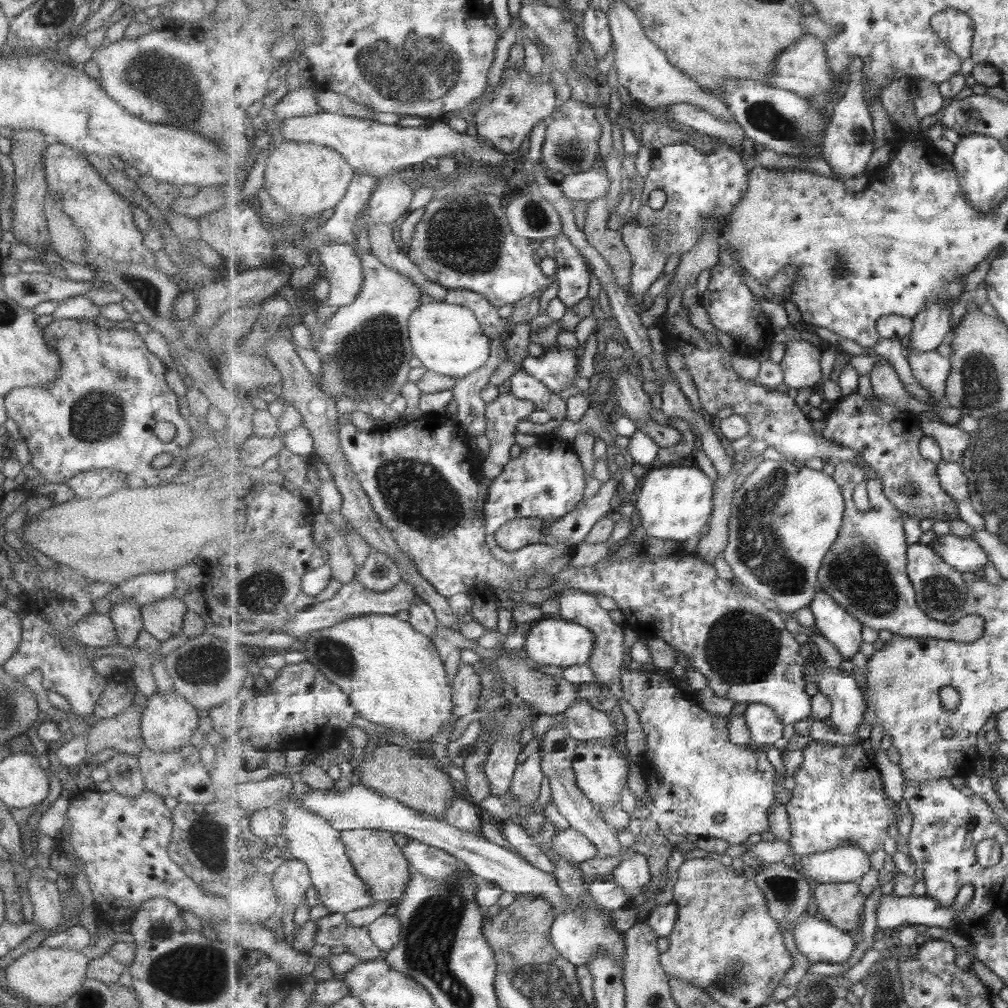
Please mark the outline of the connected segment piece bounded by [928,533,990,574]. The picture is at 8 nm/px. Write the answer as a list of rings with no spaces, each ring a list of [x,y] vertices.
[[[949,533],[934,538],[928,546],[933,547],[942,556],[943,561],[963,574],[983,571],[985,564],[990,562],[979,543],[970,537],[959,538]]]

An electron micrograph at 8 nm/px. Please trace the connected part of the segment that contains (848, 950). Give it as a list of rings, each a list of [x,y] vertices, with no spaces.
[[[805,913],[794,928],[798,949],[811,964],[843,964],[855,952],[855,940],[827,919]]]

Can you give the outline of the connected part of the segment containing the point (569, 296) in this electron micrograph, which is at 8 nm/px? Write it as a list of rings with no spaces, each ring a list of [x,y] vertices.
[[[559,233],[557,237],[546,238],[542,247],[535,249],[535,255],[538,259],[548,256],[555,260],[558,269],[555,277],[560,284],[558,297],[567,307],[572,309],[589,296],[589,266],[569,236]]]

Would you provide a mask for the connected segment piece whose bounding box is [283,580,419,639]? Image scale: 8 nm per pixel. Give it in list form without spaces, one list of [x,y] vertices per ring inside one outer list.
[[[353,580],[351,583],[345,583],[333,598],[314,604],[309,609],[298,612],[295,617],[286,622],[286,625],[283,627],[283,633],[293,637],[293,639],[298,639],[301,636],[305,636],[305,634],[309,635],[319,630],[325,630],[325,628],[329,628],[330,626],[335,626],[339,621],[351,618],[352,616],[371,613],[393,616],[397,612],[409,611],[414,605],[414,600],[418,597],[415,587],[405,581],[402,581],[394,589],[387,592],[377,593],[357,583],[357,580]]]

